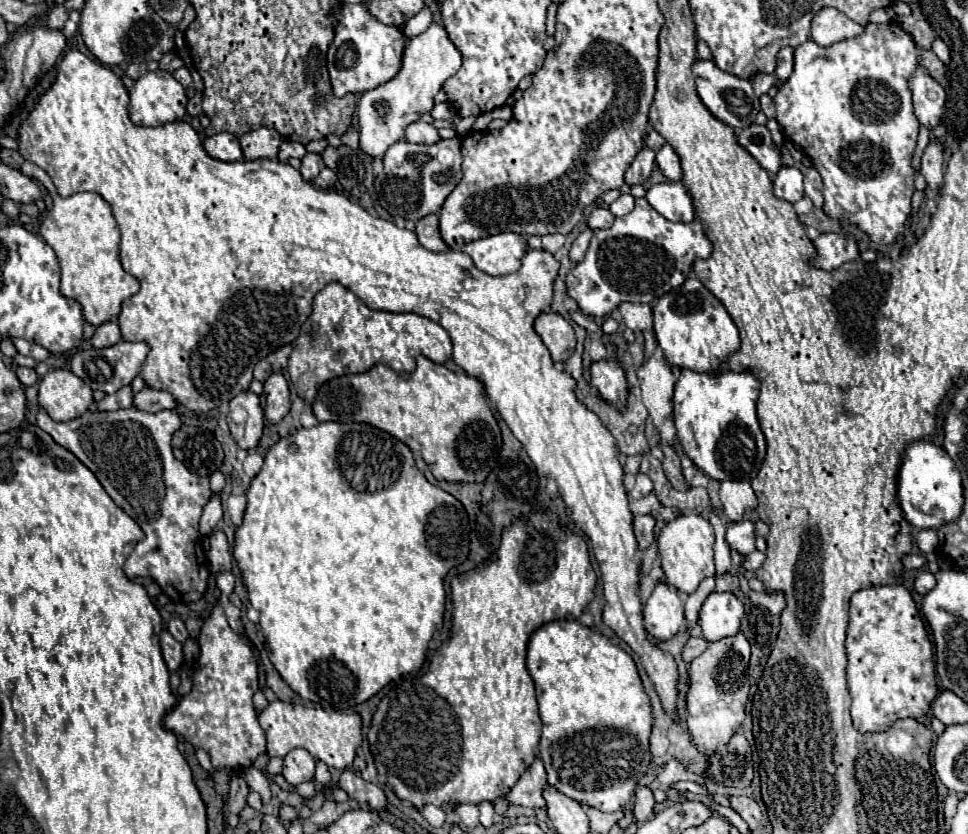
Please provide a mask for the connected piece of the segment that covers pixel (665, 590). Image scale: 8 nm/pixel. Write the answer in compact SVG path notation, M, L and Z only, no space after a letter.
M656 585L644 607L644 629L658 643L672 639L684 621L684 599L670 585Z

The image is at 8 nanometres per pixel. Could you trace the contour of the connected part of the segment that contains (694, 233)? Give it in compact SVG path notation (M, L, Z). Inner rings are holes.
M636 199L636 207L632 213L618 217L612 227L596 229L586 251L586 257L568 273L566 289L568 295L578 303L578 307L590 317L604 317L614 311L620 303L654 303L660 295L680 287L692 269L696 259L708 259L712 255L712 241L706 235L700 219L692 223L672 223L664 219L646 199Z

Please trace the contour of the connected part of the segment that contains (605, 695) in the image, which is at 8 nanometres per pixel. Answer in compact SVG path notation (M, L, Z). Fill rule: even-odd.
M550 621L538 627L528 641L526 667L536 685L542 737L540 757L544 761L548 783L580 805L588 805L600 811L618 811L636 791L640 777L650 765L648 737L652 729L650 699L642 689L636 665L632 657L610 643L598 631L582 625L580 621Z

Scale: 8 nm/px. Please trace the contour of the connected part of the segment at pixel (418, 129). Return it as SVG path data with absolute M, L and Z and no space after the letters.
M416 121L406 129L406 141L410 141L410 143L428 143L430 145L430 143L440 141L440 135L430 123Z

